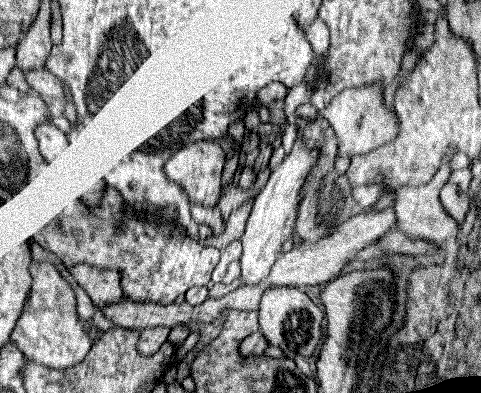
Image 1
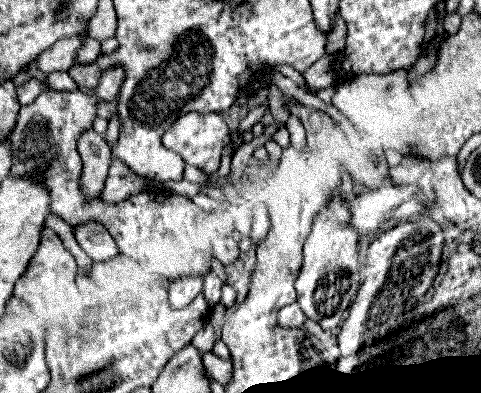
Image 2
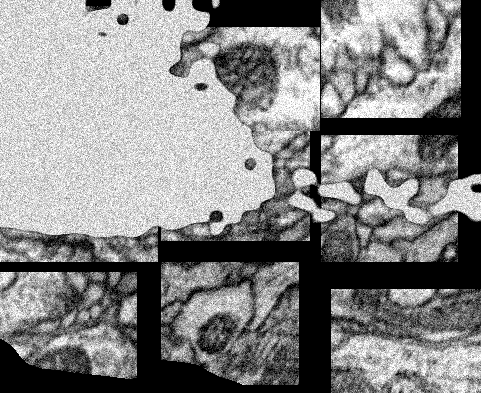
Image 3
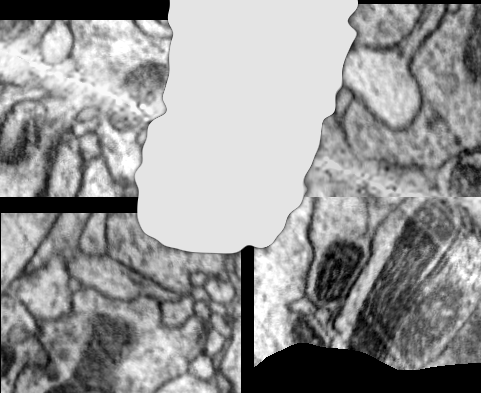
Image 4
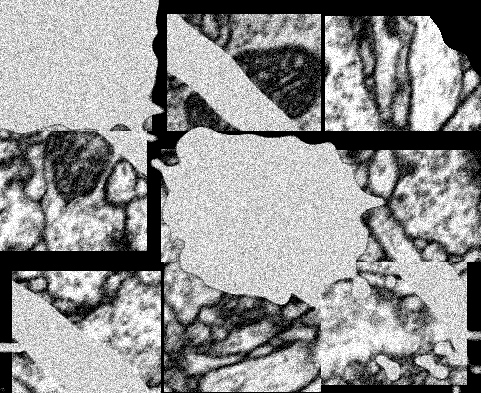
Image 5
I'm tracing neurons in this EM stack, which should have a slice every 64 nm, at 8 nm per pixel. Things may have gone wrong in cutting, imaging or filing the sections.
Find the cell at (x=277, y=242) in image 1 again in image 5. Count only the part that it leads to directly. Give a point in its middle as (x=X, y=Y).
(x=151, y=335)

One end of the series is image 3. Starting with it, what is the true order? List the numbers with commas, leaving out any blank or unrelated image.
3, 5, 1, 2, 4

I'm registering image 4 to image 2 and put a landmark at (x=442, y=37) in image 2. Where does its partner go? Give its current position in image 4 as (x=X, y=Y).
(x=443, y=18)

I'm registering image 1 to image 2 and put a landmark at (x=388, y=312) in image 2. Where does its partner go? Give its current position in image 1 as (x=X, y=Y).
(x=360, y=345)

